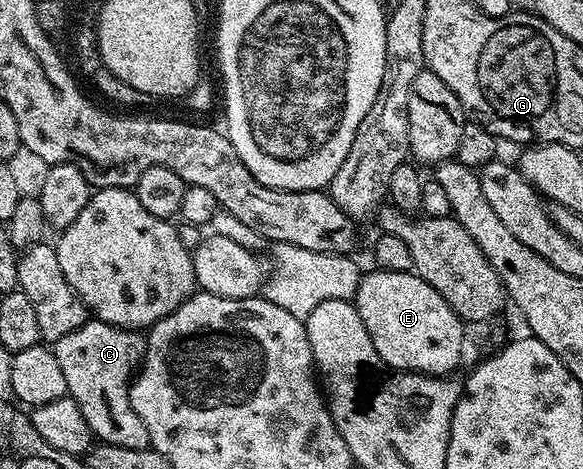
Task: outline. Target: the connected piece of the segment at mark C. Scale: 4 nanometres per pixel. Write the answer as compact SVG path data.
M90 318L75 333L59 337L52 351L67 377L67 395L79 405L79 413L87 417L94 436L102 443L127 449L147 449L149 434L139 413L131 409L129 385L145 357L146 336L140 330L116 327L101 319Z

